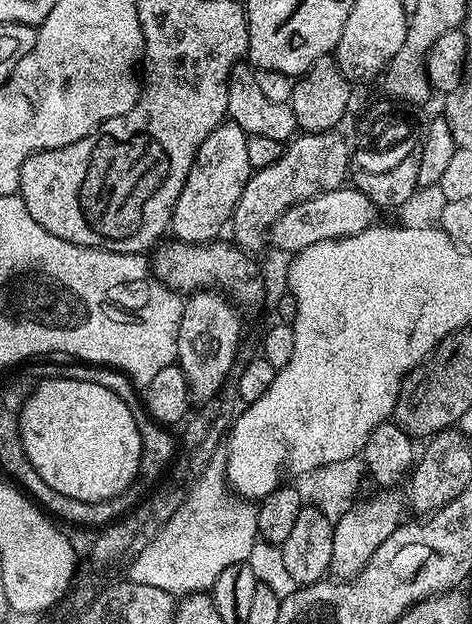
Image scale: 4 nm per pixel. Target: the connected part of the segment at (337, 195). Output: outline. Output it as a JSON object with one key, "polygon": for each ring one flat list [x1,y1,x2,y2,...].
{"polygon":[[344,185,326,191,320,195,309,197,279,215,279,219,271,226,269,243,279,251,294,253,301,249,309,249,309,245,317,245,317,241,343,239,347,235,356,235,365,229,376,226,377,208,365,193,361,193,354,185]]}

